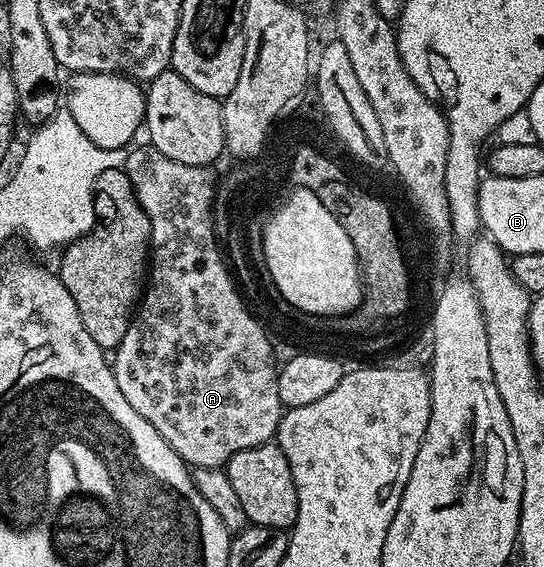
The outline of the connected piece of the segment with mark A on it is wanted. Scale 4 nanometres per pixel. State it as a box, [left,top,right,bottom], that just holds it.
[112,147,284,469]

